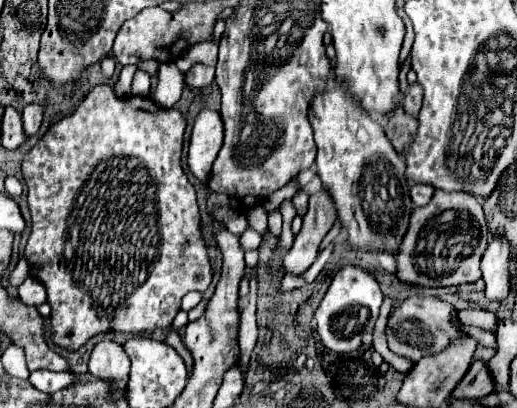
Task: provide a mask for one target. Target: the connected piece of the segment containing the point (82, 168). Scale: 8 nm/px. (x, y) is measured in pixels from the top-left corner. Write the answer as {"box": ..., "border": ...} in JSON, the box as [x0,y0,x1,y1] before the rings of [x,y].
{"box":[22,84,212,350],"border":[[[100,84],[86,94],[82,104],[70,118],[52,124],[50,130],[38,140],[38,144],[24,156],[22,176],[28,186],[28,208],[32,216],[32,232],[24,256],[30,266],[30,276],[40,280],[46,288],[48,294],[46,300],[52,306],[50,312],[52,342],[56,346],[66,350],[78,350],[90,338],[104,334],[108,330],[130,334],[130,332],[152,332],[156,328],[170,328],[174,316],[180,310],[182,298],[192,290],[204,292],[210,286],[212,270],[200,234],[200,212],[196,204],[196,192],[180,166],[184,130],[186,130],[186,120],[176,108],[170,108],[170,112],[166,112],[166,108],[158,108],[158,104],[154,104],[150,98],[142,98],[142,96],[116,98],[116,94],[110,90],[108,84]]]}

